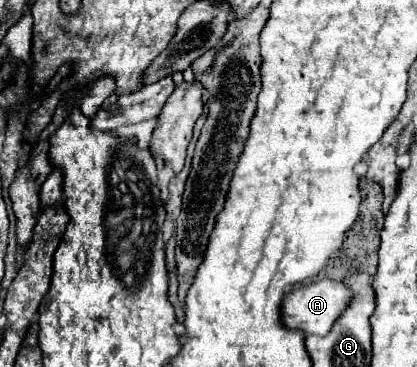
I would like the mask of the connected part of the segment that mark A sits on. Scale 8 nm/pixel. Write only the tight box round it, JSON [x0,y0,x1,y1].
[282,279,354,337]

